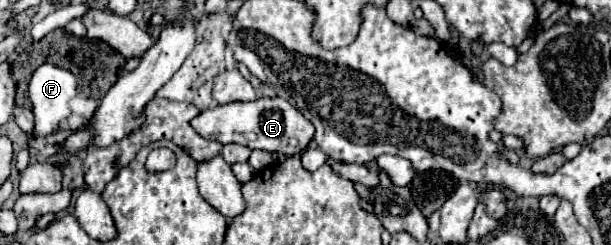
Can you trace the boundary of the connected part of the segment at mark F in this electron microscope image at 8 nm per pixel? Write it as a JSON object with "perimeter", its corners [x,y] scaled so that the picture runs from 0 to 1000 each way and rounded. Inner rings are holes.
{"perimeter":[[[65,265],[49,339],[46,380],[52,412],[52,453],[59,486],[59,535],[82,551],[101,486],[108,486],[118,445],[115,412],[124,388],[124,314],[92,265]]]}

